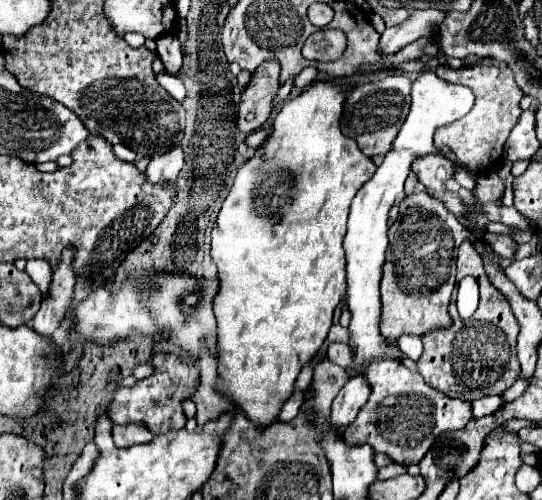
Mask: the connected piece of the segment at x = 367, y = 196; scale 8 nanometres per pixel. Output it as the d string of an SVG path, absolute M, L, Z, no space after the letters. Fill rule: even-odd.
M427 69L421 71L419 77L413 81L411 89L411 111L397 133L391 151L385 155L383 163L377 167L375 175L357 191L349 223L347 223L347 235L345 235L345 251L347 251L347 301L351 311L351 347L355 361L347 371L353 371L359 363L375 357L391 357L397 359L399 353L395 347L389 347L383 343L383 337L379 333L379 313L381 313L381 301L379 301L379 277L381 277L381 265L385 261L385 249L387 249L387 213L393 207L395 199L403 195L403 183L407 175L411 173L411 165L415 159L437 153L433 145L433 135L441 125L453 123L467 115L473 107L473 93L469 87L447 83L445 79L437 77L435 71Z

